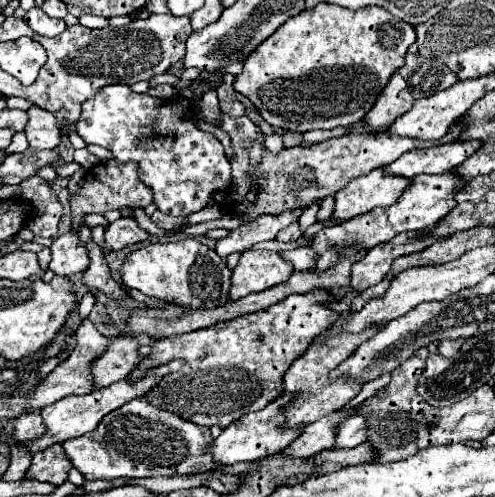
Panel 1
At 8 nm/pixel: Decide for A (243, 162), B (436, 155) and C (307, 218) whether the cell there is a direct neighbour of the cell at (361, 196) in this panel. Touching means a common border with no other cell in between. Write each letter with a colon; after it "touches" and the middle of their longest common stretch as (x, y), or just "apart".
A: touches (357, 177)
B: touches (394, 175)
C: apart

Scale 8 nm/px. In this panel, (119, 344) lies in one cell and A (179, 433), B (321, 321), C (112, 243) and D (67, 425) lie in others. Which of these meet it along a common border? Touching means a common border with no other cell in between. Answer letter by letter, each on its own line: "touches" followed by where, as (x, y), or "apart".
A: apart
B: touches (133, 369)
C: apart
D: touches (109, 385)

